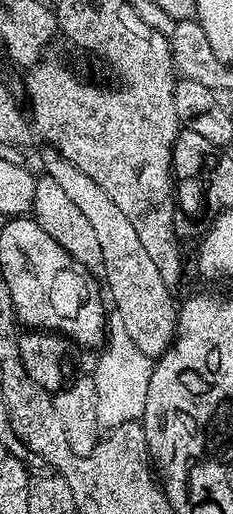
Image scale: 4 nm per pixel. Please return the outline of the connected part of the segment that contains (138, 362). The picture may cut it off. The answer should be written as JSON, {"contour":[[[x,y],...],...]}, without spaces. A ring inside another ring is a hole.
{"contour":[[[117,315],[111,316],[104,344],[101,346],[102,354],[98,357],[98,366],[92,370],[96,383],[96,415],[98,424],[103,430],[112,431],[129,421],[137,421],[144,411],[144,403],[148,399],[148,383],[152,379],[154,361],[136,343],[128,331],[124,331],[124,323]]]}

